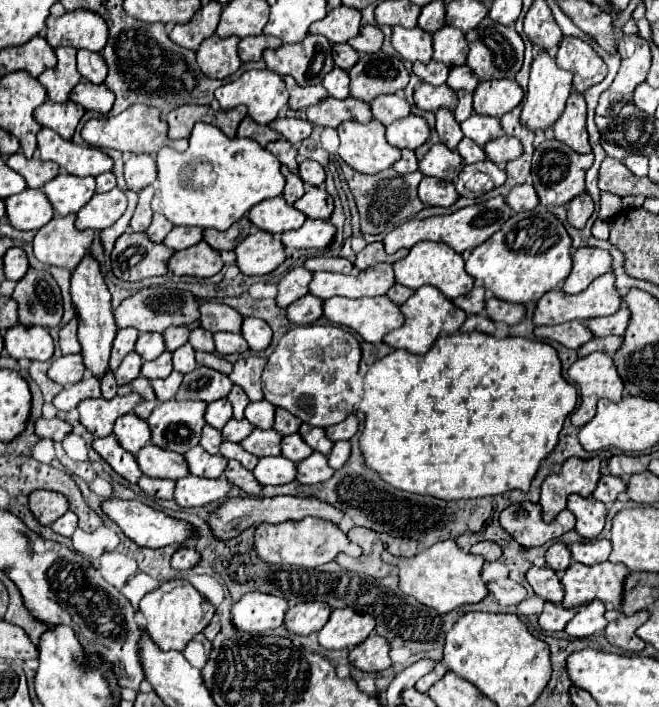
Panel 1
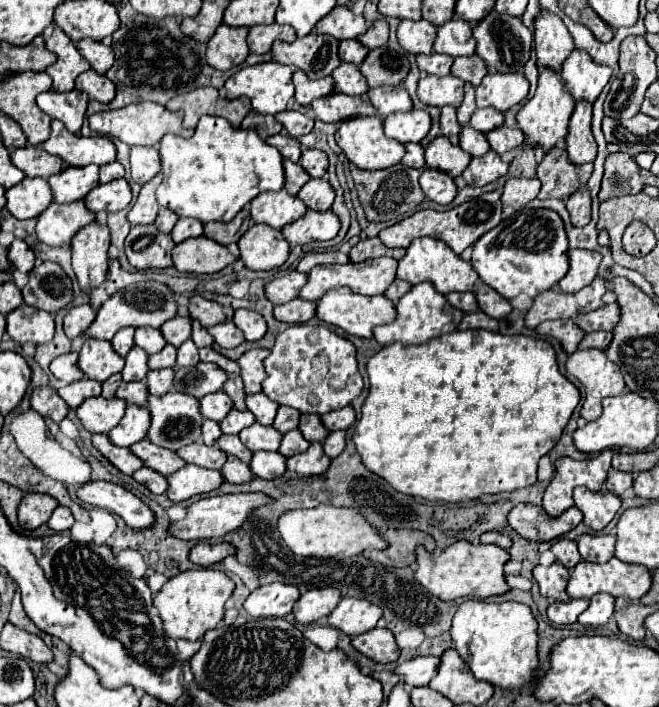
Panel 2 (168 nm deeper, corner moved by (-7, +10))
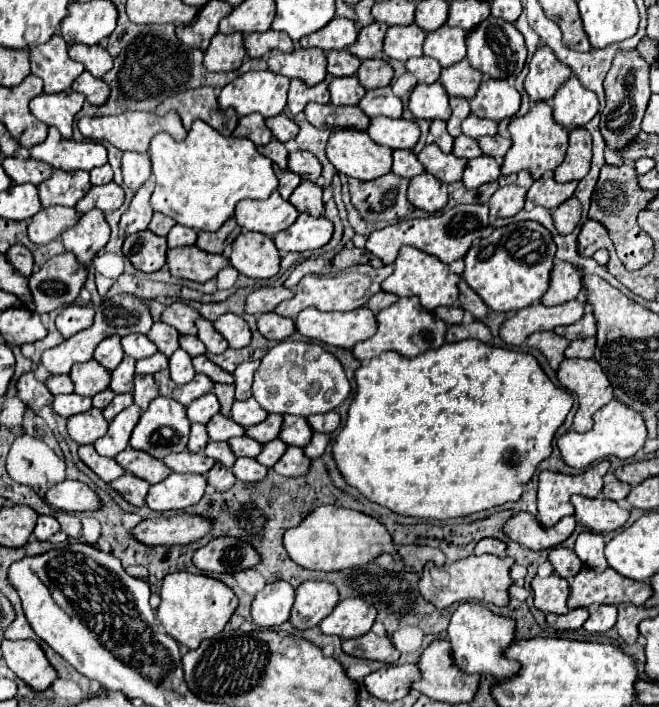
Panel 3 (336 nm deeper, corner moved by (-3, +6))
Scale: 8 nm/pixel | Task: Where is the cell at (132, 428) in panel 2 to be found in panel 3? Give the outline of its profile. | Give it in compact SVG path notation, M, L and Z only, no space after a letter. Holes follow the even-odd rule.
M136 404L128 406L126 410L122 410L112 422L110 422L110 430L106 436L102 436L100 440L94 442L94 448L100 456L110 456L114 458L116 454L120 454L130 440L130 434L136 426L140 418L140 408Z

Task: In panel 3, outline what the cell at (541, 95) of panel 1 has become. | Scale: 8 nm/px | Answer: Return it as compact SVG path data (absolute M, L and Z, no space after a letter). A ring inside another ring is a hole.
M536 102L530 112L522 118L512 118L510 126L510 136L512 136L512 148L504 156L502 162L502 176L508 174L518 174L520 170L528 170L534 180L542 178L546 172L554 172L560 162L566 156L568 148L568 132L560 128L560 124L554 122L552 108L548 102Z

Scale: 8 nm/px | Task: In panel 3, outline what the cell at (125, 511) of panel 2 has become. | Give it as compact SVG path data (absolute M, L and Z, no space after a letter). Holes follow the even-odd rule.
M76 480L58 482L46 492L44 498L52 508L58 508L64 512L82 512L82 510L100 508L100 498L86 484Z

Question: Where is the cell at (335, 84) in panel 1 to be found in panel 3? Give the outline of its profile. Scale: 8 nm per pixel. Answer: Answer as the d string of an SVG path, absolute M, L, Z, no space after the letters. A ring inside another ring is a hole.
M356 76L346 78L330 78L330 96L336 106L356 106L366 90L360 86Z

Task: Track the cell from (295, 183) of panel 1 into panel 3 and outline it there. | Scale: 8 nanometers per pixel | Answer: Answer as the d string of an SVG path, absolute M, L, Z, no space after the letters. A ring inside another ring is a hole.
M274 166L274 172L276 172L276 176L278 176L278 192L280 192L280 196L282 196L284 200L288 200L290 194L292 194L292 190L300 184L302 178L300 178L298 174L290 172L290 170L280 170L278 166Z

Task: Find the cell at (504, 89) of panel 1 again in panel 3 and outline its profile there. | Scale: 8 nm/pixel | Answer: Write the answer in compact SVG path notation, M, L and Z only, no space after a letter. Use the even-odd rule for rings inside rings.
M486 78L476 96L470 100L470 112L480 118L490 120L504 120L512 118L520 108L520 94L514 86L510 86L506 80L492 80Z

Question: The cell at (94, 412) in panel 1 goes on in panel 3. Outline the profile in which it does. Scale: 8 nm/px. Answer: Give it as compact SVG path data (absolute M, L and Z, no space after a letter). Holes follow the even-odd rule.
M90 408L88 412L68 418L66 430L76 444L94 444L108 432L108 422L104 420L102 410Z

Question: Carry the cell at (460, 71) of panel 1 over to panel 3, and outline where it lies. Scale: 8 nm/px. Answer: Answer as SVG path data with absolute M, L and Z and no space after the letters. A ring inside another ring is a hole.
M460 60L448 68L442 68L438 82L444 86L444 90L448 92L450 98L458 96L458 98L470 100L482 82L482 74L478 70L474 70L468 64L468 60Z

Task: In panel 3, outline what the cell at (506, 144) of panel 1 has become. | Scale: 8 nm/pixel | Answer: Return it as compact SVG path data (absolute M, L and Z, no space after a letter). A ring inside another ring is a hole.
M484 136L478 140L478 146L480 150L486 154L486 156L492 156L496 160L502 160L508 152L508 148L512 146L512 140L510 138L502 138L502 136Z

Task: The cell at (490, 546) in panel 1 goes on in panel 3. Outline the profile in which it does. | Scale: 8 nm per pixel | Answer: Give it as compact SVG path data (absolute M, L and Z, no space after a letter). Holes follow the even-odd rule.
M482 538L476 548L474 548L474 554L480 556L480 554L494 554L494 556L504 556L504 550L506 550L506 544L496 540L496 538Z

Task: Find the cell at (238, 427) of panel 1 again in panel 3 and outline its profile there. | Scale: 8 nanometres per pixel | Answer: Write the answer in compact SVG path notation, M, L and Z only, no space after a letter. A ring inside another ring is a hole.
M216 414L208 424L206 424L206 430L208 430L208 438L210 440L228 440L232 436L242 436L244 434L244 428L236 422L232 422L232 418L224 418L222 414Z

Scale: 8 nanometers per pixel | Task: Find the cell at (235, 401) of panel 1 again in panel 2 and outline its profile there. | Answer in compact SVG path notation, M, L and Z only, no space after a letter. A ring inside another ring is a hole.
M230 376L228 384L224 384L224 392L234 400L234 408L236 410L246 410L246 404L244 404L246 392L244 392L240 376Z

